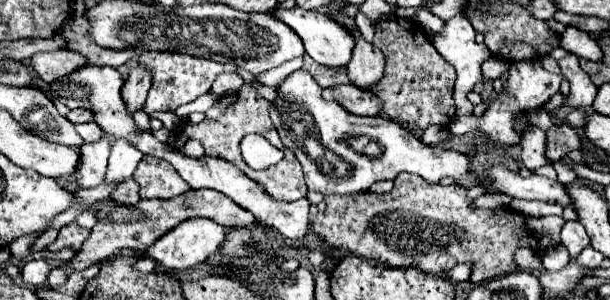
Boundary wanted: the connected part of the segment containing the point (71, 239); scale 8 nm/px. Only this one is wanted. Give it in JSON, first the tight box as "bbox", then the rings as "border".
{"bbox":[47,222,91,252],"border":[[[71,222],[71,224],[67,224],[67,226],[63,226],[63,228],[59,230],[57,240],[51,242],[51,244],[47,246],[47,250],[57,252],[57,250],[61,250],[61,248],[65,248],[65,246],[71,246],[71,248],[77,252],[77,250],[81,248],[83,240],[89,236],[89,232],[91,232],[91,230],[81,228],[77,222]]]}

